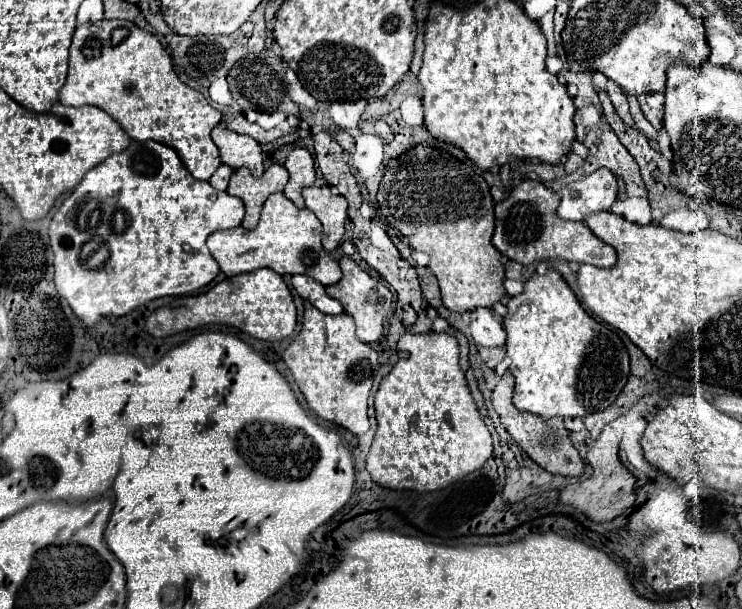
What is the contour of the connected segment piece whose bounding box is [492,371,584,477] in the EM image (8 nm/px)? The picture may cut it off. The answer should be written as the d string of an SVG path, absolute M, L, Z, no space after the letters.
M506 371L502 375L502 381L498 383L498 387L492 393L492 405L500 415L502 425L506 427L506 431L512 435L512 439L518 443L518 447L534 461L538 463L542 469L550 471L552 475L562 475L562 477L580 477L584 473L584 461L580 459L576 447L572 445L568 431L564 427L562 417L552 417L552 419L542 419L538 415L532 413L522 413L514 407L512 403L512 395L514 395L514 377L510 371Z

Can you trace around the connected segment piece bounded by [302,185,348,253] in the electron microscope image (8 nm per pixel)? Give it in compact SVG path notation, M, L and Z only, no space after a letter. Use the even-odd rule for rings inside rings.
M316 185L306 187L302 191L302 197L306 201L306 207L314 211L314 215L320 219L324 227L324 239L322 239L324 249L328 253L334 251L344 237L344 221L348 217L346 199L334 193L334 189L330 187L316 187Z

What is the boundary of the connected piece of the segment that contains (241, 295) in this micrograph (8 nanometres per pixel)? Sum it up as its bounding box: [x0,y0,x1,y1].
[146,269,296,341]

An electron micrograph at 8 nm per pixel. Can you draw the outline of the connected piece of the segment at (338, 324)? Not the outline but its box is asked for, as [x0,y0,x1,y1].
[282,301,380,435]

